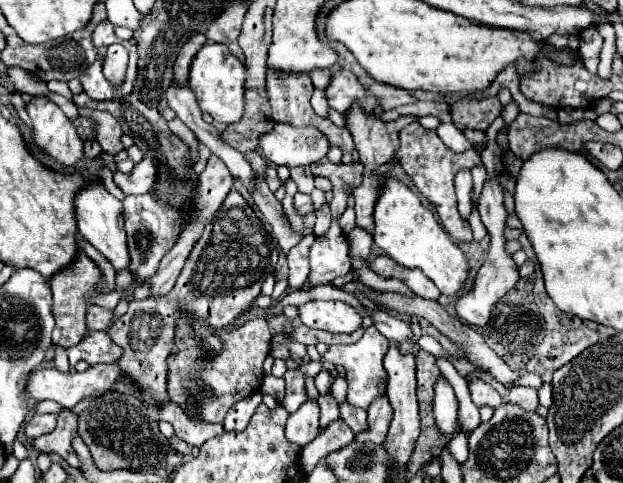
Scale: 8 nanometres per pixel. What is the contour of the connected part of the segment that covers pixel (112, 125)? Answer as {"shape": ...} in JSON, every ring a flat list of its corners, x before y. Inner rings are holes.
{"shape":[[80,109,80,115,86,115,86,117,92,117,96,123,98,123,98,143,102,147,104,153,108,155,116,155,120,151,124,151,122,143,120,143,120,135,122,135,122,127,118,125,118,121,106,113,106,111,92,111,92,109]]}

